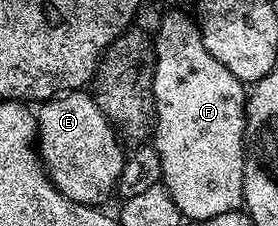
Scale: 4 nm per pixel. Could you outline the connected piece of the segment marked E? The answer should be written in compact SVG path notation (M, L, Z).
M85 89L67 90L45 99L39 106L38 156L52 185L73 202L95 208L106 204L102 202L115 193L128 154L122 151L119 135L95 104L93 93Z

